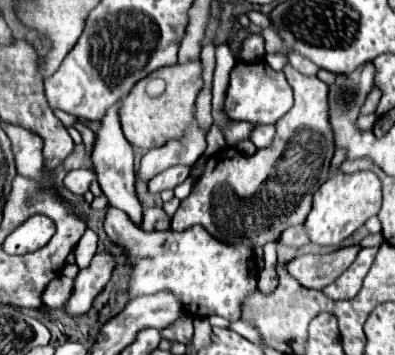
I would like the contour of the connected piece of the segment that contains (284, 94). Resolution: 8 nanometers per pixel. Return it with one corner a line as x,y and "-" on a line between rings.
264,60
260,62
238,62
230,74
230,86
226,92
226,116
230,120
244,120
250,124
276,124
278,118
282,118
282,114
288,112
288,108
292,106
292,88
286,82
282,72
274,72

